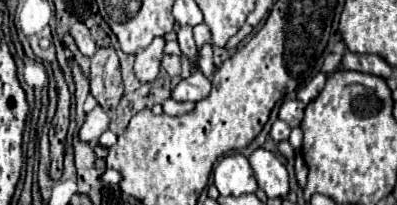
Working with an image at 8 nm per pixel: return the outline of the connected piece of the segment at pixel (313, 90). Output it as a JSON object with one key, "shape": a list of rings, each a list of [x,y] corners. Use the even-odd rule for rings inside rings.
{"shape":[[[317,74],[309,84],[305,84],[303,88],[299,88],[299,92],[297,92],[297,98],[301,100],[301,102],[305,102],[305,104],[309,104],[321,90],[323,90],[323,86],[325,86],[325,80],[327,80],[327,76],[325,74]]]}

